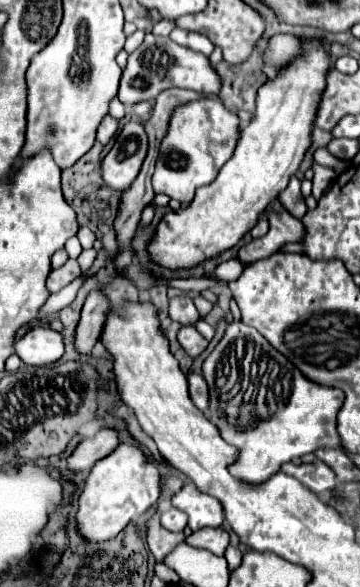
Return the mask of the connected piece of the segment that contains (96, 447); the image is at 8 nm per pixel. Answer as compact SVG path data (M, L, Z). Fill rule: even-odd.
M110 429L98 431L92 439L82 441L70 455L68 455L68 471L78 473L92 469L96 461L104 459L118 447L118 433Z

